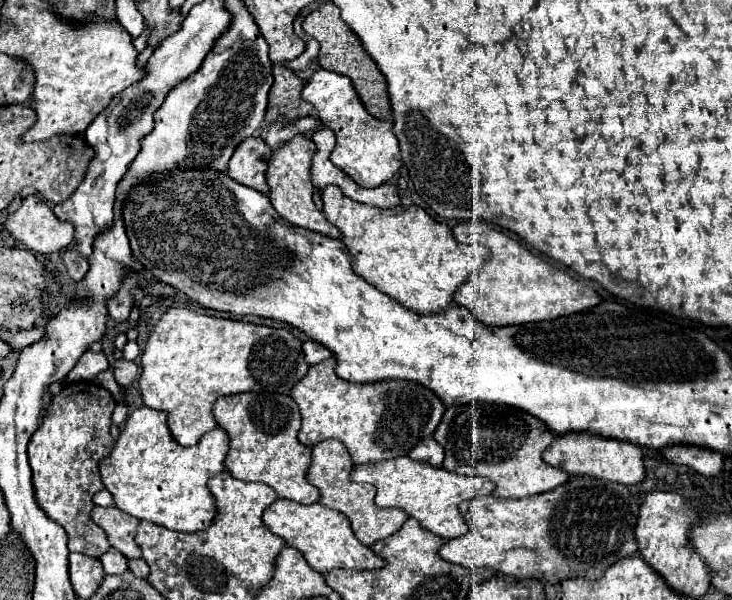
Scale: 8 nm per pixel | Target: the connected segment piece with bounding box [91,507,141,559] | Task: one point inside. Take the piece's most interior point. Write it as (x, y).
(120, 528)

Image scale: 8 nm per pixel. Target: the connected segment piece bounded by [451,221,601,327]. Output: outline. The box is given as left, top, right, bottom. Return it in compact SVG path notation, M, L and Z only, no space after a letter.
M459 223L451 231L459 243L485 245L491 253L489 261L473 271L453 295L455 305L467 307L485 325L505 327L533 321L551 321L591 309L601 301L601 297L585 283L579 283L561 269L551 267L547 261L525 249L519 241L491 229L487 223Z

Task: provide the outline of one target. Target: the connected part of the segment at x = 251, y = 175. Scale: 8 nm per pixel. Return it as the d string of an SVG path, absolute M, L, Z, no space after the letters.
M249 137L231 155L227 175L241 185L247 185L263 195L269 195L269 187L265 181L267 159L271 155L269 145L261 137Z

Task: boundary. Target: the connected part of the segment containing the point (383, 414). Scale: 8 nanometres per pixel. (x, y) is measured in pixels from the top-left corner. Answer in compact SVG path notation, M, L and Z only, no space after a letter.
M333 359L311 365L307 375L289 391L301 411L301 429L297 437L305 447L315 447L325 439L339 439L347 447L353 465L377 463L401 457L419 439L431 437L443 417L445 405L423 385L403 379L349 383L339 379L333 369Z

